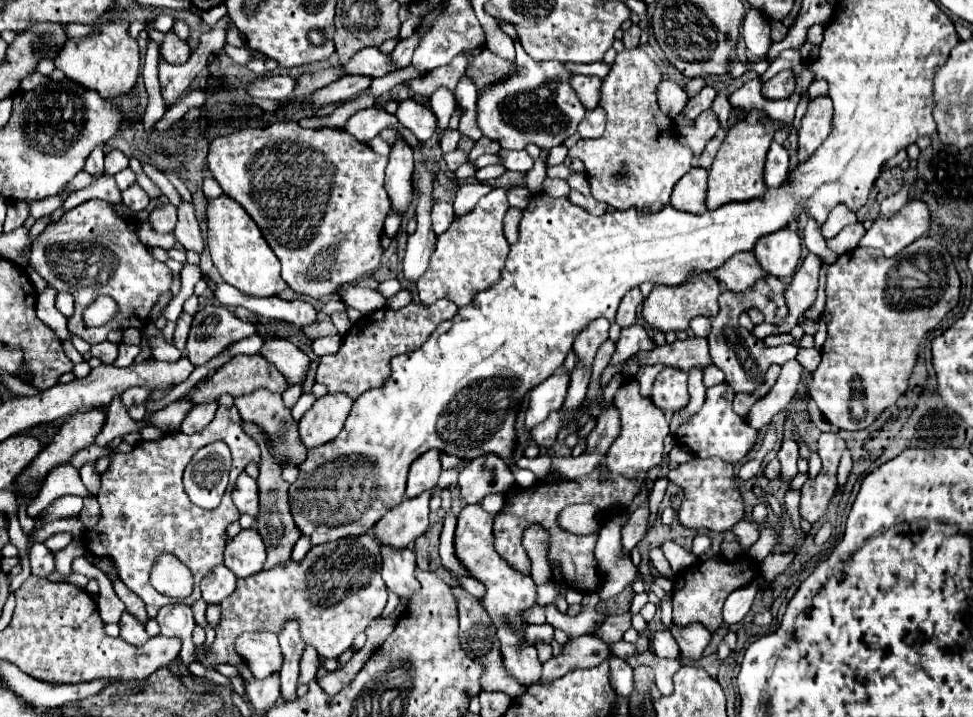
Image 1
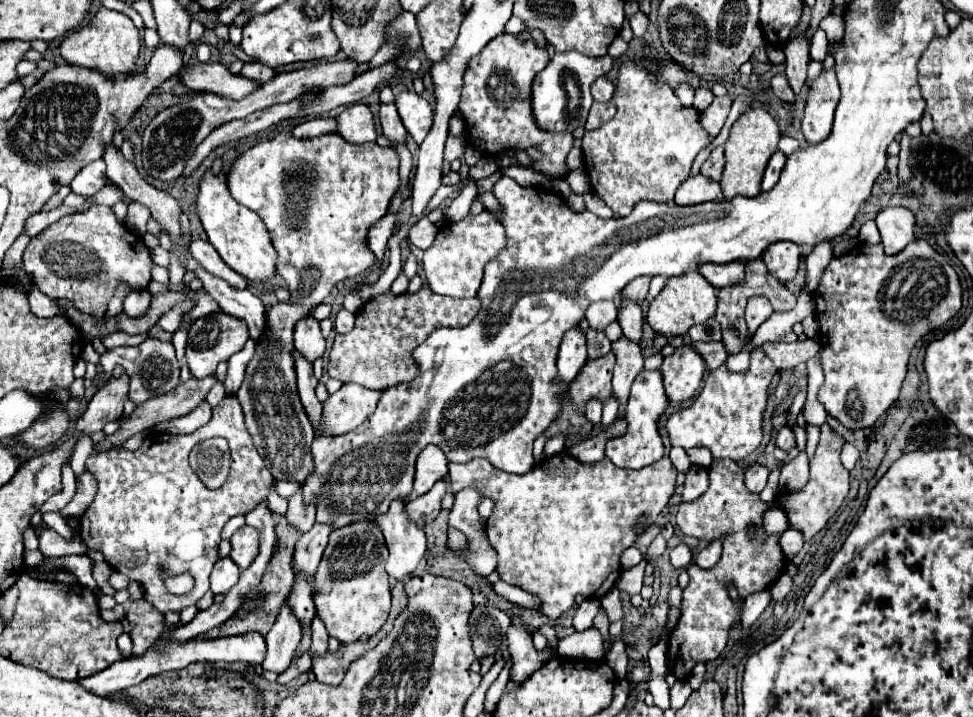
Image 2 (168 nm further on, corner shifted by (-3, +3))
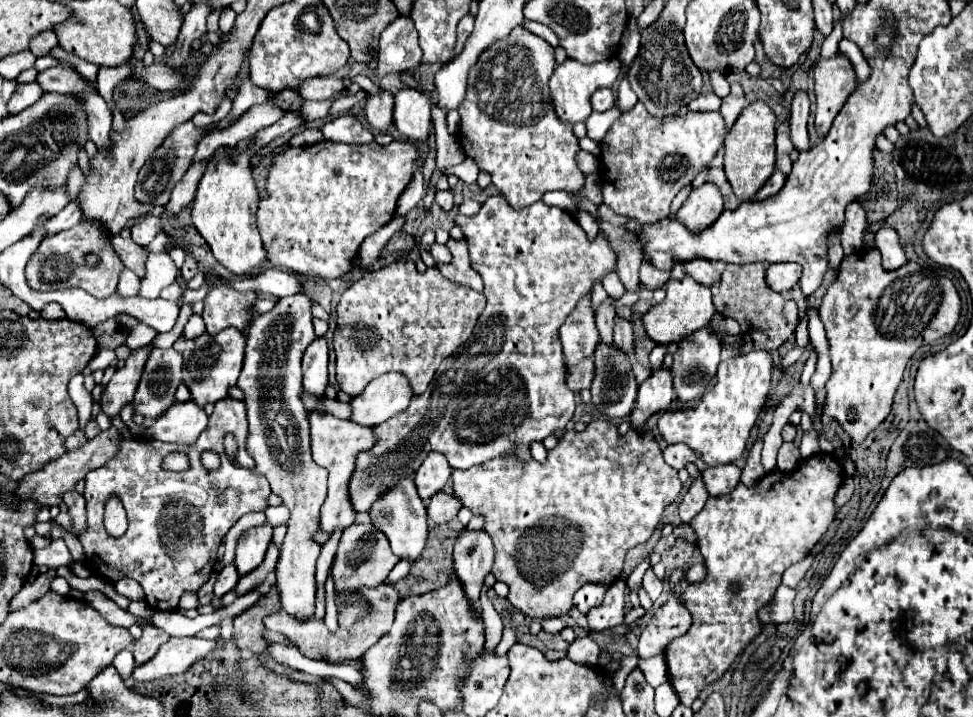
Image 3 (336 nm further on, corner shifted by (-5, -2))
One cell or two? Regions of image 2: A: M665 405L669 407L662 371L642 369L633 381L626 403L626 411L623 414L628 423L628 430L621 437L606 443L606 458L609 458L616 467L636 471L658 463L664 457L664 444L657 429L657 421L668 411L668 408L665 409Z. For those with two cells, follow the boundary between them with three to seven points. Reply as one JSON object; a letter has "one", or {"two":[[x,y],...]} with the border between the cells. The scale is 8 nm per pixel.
{"A":"one"}

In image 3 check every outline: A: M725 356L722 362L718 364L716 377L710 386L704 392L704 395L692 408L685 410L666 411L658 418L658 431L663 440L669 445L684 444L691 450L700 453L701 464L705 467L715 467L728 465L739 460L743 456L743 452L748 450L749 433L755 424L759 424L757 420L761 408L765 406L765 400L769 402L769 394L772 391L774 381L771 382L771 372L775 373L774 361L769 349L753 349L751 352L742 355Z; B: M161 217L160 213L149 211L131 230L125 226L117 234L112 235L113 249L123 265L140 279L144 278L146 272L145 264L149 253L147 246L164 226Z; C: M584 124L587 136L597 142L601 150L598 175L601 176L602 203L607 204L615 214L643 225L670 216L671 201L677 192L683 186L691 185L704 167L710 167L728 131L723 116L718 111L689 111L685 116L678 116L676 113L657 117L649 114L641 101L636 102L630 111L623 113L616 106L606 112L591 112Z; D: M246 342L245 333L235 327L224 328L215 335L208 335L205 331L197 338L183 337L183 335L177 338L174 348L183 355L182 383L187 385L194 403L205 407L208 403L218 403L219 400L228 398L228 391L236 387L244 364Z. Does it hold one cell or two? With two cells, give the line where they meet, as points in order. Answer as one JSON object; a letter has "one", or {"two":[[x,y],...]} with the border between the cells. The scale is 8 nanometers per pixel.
{"A":"one","B":{"two":[[130,230],[131,238],[146,248]]},"C":{"two":[[621,113],[608,128],[598,143]]},"D":"one"}

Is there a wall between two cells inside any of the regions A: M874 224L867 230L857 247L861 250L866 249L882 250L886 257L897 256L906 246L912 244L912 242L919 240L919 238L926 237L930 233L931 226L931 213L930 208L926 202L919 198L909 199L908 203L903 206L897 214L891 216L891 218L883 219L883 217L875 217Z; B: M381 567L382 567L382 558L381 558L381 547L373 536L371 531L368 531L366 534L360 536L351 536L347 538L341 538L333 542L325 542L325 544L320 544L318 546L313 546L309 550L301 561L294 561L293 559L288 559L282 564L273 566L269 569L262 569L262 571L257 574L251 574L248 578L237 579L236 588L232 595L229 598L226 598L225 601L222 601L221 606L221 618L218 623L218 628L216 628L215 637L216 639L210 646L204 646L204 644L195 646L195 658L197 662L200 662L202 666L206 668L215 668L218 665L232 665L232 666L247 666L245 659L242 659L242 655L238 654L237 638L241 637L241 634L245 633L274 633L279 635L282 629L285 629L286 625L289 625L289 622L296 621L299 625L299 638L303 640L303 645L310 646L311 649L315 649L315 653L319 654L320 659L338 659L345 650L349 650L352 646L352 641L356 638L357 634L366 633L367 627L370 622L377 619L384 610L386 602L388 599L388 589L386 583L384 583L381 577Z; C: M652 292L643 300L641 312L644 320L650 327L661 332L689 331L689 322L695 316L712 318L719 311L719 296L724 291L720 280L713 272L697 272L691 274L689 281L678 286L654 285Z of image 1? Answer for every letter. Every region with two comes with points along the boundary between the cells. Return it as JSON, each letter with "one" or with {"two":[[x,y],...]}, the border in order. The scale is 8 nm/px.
{"A":"one","B":"one","C":"one"}

